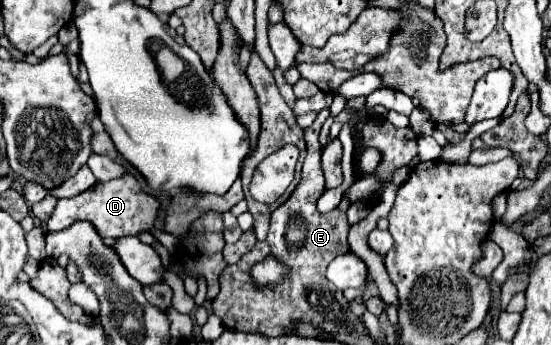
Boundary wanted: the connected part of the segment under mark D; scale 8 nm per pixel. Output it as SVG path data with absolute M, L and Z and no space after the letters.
M130 173L106 181L96 183L88 191L72 197L72 199L60 199L54 207L54 213L50 217L48 231L60 231L70 227L76 221L88 221L96 227L96 231L102 235L102 239L118 239L122 235L138 235L142 231L148 231L154 225L154 219L158 215L160 203L156 197L146 195L136 183Z

